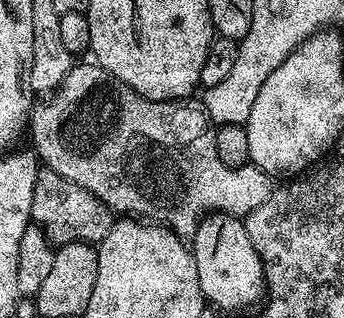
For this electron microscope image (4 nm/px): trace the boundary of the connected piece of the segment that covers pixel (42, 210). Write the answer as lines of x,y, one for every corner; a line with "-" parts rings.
42,168
38,171
36,192
32,196
33,225
39,227
47,241
55,247
64,246
79,240
101,240
108,236
114,226
115,215
107,206
101,205
88,192
84,192
76,184
64,180
56,172

